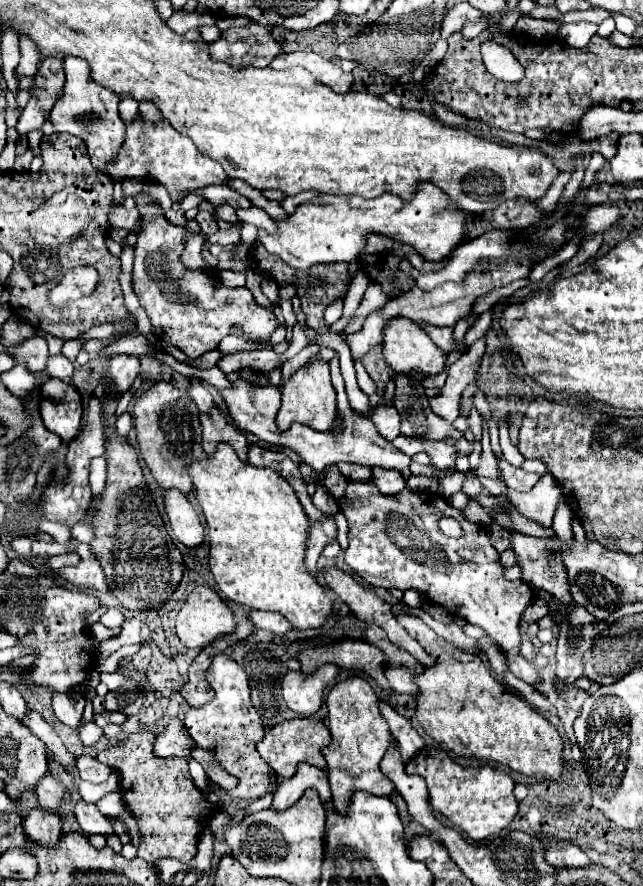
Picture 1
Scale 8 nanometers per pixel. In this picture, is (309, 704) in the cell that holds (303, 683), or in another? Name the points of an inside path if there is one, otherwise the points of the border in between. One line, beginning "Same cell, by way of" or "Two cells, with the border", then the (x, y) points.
Same cell, by way of (303, 695)

